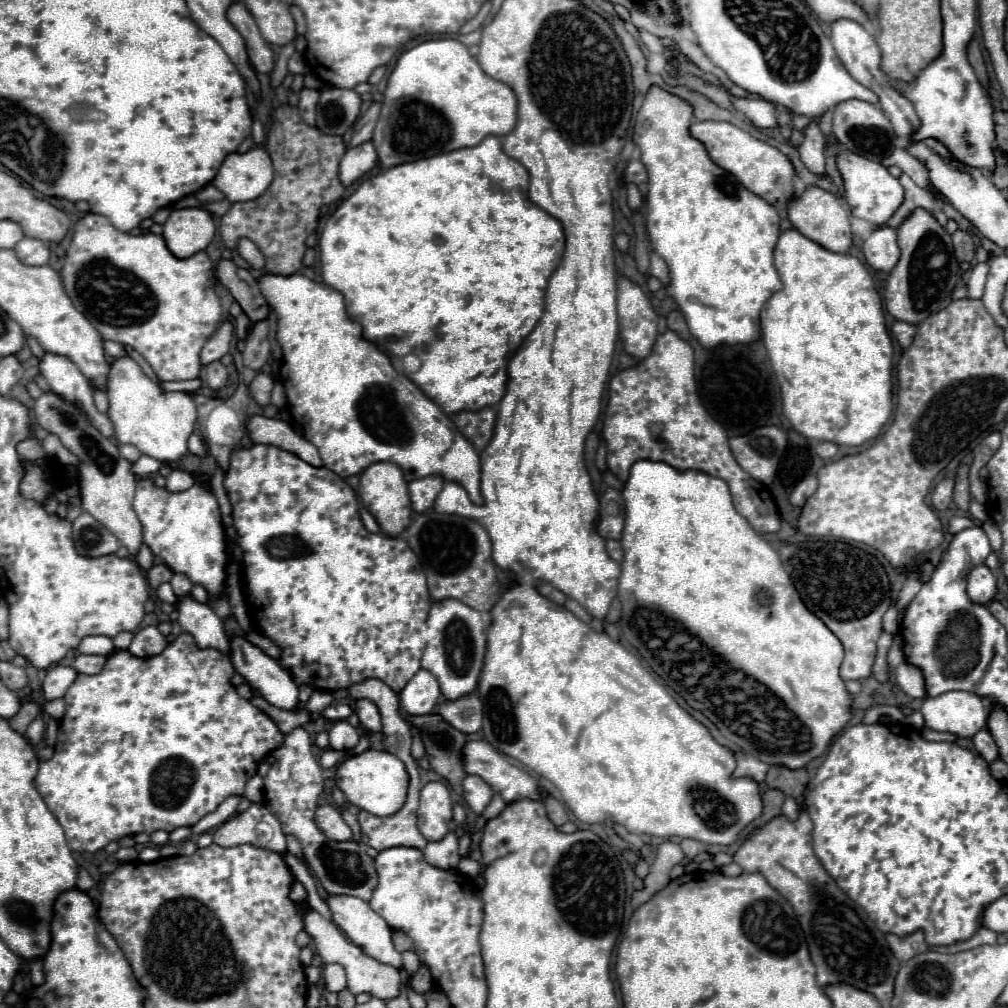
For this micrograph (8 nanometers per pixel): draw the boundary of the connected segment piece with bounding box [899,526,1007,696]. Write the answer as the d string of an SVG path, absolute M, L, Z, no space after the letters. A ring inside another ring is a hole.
M981 526L961 530L943 552L929 582L923 584L919 594L905 608L899 628L899 636L903 636L903 654L909 664L923 672L929 696L941 696L951 690L975 692L989 660L1007 642L1007 632L1001 622L987 606L971 602L965 592L967 574L971 568L983 564L989 554L989 538ZM955 622L965 622L969 628L965 632L951 630L951 626L957 626Z

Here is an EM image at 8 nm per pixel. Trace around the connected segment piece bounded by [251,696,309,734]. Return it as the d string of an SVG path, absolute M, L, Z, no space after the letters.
M253 696L251 702L263 710L275 724L277 728L285 734L285 732L291 732L299 726L305 726L309 722L309 712L307 710L297 710L297 712L281 712L279 708L273 708L269 702L265 702L261 696Z

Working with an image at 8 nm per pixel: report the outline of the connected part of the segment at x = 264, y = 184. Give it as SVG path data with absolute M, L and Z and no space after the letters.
M255 146L245 154L229 154L211 182L231 202L247 202L259 198L273 180L273 164L263 146Z

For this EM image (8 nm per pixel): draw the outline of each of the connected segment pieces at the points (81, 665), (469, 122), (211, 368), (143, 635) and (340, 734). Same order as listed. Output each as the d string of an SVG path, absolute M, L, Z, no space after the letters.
M77 654L73 660L73 668L77 668L77 672L81 672L81 674L99 674L103 670L105 662L107 662L107 656Z
M455 38L423 40L417 46L405 50L387 80L381 110L381 120L377 122L371 140L377 150L381 168L391 168L403 162L429 158L465 146L477 146L489 134L509 134L513 130L513 124L517 122L517 98L513 96L513 90L507 84L501 84L499 80L487 76L477 60L469 54L467 46Z
M213 362L213 364L205 366L205 378L207 378L207 386L211 390L221 390L227 382L227 368L221 362Z
M147 626L139 632L135 632L133 642L127 650L135 658L151 658L151 656L161 654L165 650L165 646L167 646L167 638L155 626Z
M341 720L329 730L329 742L333 750L349 750L355 748L359 742L359 730L353 728L349 722Z

